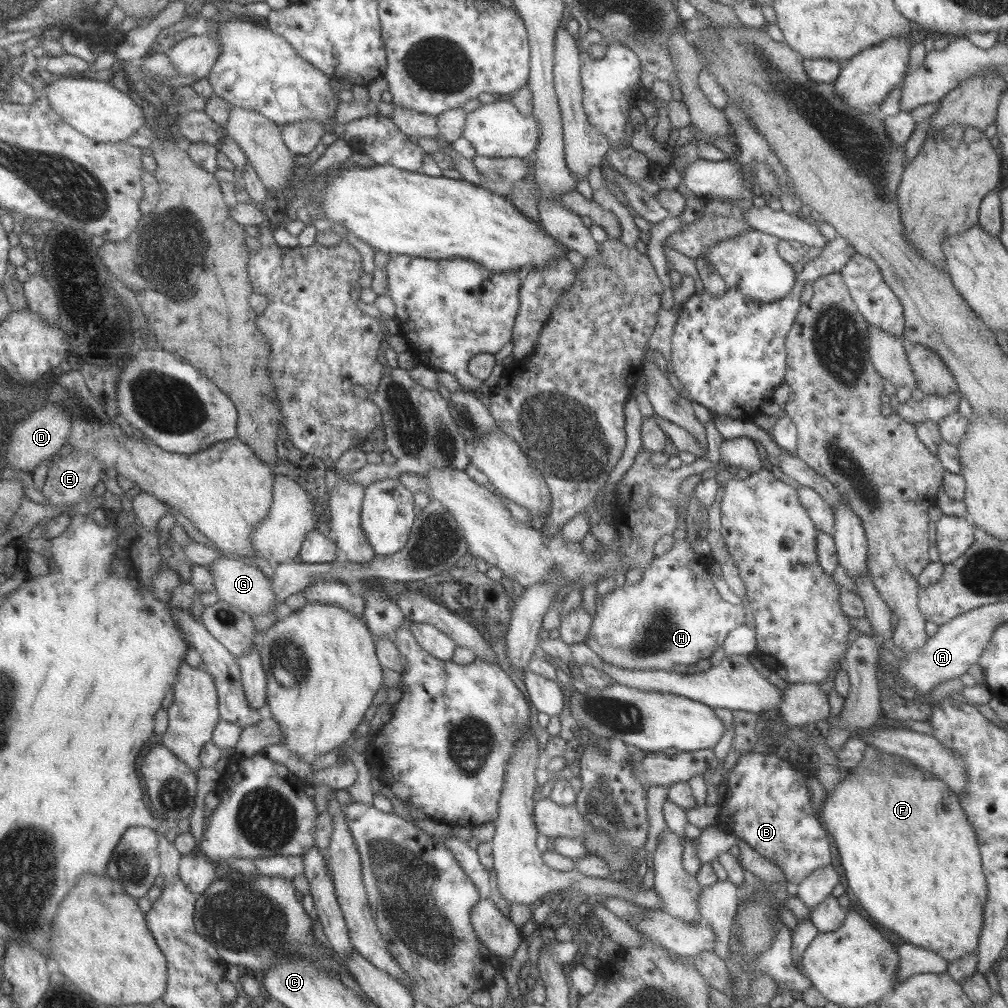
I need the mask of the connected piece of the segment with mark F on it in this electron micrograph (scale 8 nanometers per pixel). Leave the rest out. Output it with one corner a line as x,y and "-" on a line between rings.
867,746
859,765
845,771
833,791
825,797
821,810
821,820
825,824
825,831
833,837
835,845
837,845
841,865
845,870
845,878
847,878
847,888
859,900
864,915
872,922
875,920
877,924
893,930
893,933
899,936
903,942
931,950
941,955
949,964
949,962
965,954
976,951
977,948
982,926
982,911
985,906
985,899
987,899
987,888
985,888
987,884
985,884
982,864
979,862
979,848
975,832
973,832
973,828
969,825
963,810
960,808
956,794
949,791
947,786
937,777
931,775
929,771
915,765
907,765
907,763
903,763
903,766
905,766
905,769
901,769
901,771
895,771
893,767
883,767
877,751
873,747

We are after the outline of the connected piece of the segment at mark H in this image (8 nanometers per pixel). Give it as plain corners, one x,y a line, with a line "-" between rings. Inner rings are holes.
688,538
675,540
671,549
665,554
655,556
653,561
649,563
649,567
644,568
642,573
643,575
640,576
641,580
633,584
633,586
626,585
625,583
625,586
607,592
607,594
603,595
603,598
596,596
594,600
596,613
593,617
593,624
590,626
590,634
587,634
584,643
589,646
591,652
595,653
603,662
611,664
611,666
623,668
623,670
667,670
667,672
671,672
676,664
693,666
697,660
709,659
709,656
723,644
724,638
729,634
729,631
737,628
744,622
742,606
725,602
714,587
713,574
717,573
717,570
714,568
713,560
710,557
705,557
705,555
696,554

